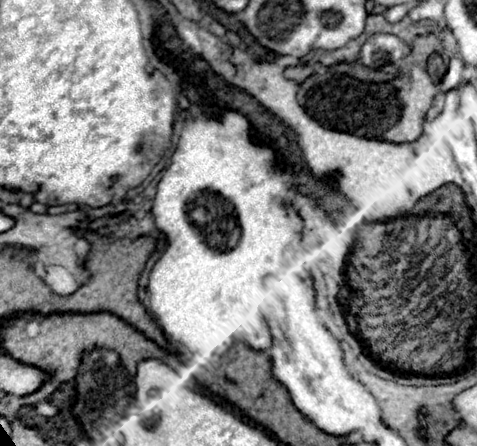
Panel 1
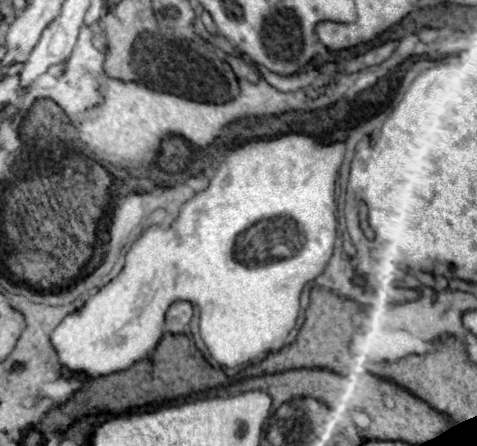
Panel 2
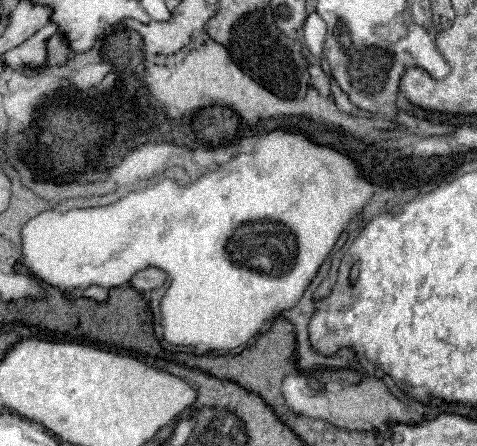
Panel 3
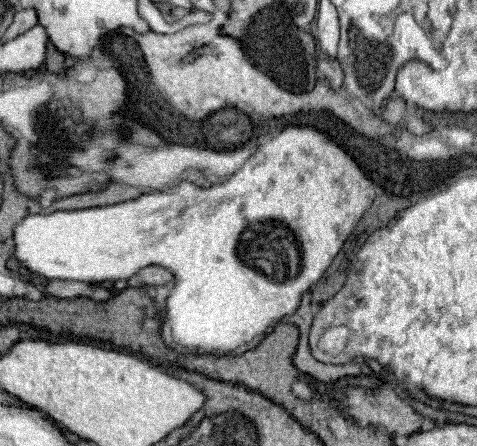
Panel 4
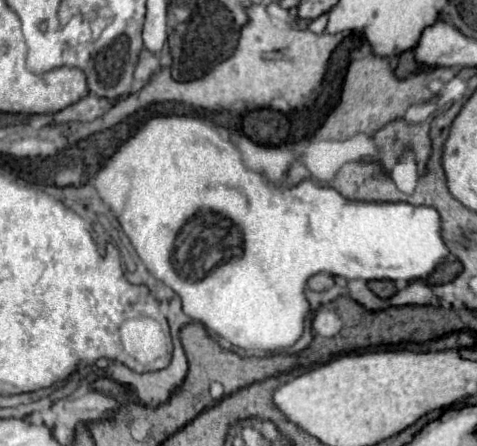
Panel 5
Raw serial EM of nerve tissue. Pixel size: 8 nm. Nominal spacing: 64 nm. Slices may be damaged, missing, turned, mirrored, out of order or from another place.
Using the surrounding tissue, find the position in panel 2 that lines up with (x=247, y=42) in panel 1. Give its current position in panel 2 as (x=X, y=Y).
(x=306, y=70)

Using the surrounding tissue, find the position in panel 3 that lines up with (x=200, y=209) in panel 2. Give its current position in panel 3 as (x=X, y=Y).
(x=214, y=185)

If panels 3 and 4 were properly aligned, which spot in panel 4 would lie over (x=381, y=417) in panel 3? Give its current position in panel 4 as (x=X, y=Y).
(x=384, y=416)

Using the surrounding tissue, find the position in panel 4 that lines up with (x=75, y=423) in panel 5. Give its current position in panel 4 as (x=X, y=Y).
(x=405, y=430)

